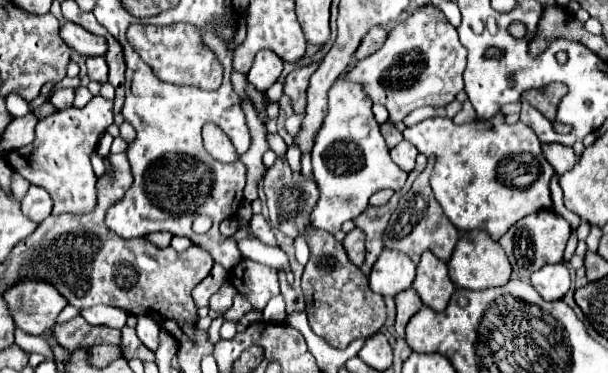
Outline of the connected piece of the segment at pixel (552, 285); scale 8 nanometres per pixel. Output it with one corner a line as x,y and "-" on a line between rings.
564,263
544,265
532,275
532,287
550,301
562,299
570,287
570,273

